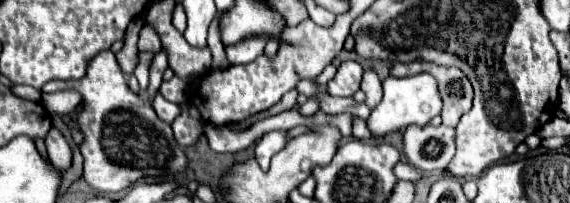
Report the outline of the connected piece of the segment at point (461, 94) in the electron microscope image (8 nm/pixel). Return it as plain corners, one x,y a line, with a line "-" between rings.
393,62
391,66
391,76
411,76
419,72
429,72
437,78
441,98
443,98
443,124
445,126
457,126
459,118
471,110
471,100
473,100
473,88
467,76
459,68
445,68
445,66
435,66
429,62
413,62
413,64
401,64

